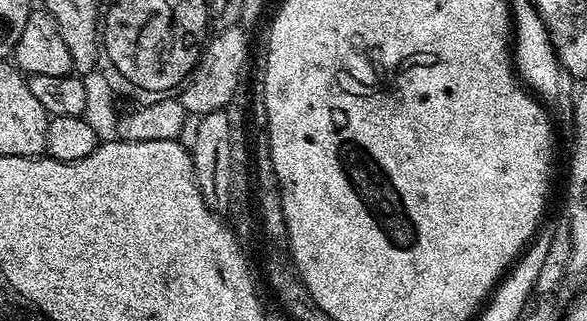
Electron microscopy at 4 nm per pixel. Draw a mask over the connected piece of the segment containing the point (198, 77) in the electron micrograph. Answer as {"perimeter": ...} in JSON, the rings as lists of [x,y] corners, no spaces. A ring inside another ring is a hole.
{"perimeter":[[[236,25],[216,30],[208,38],[194,71],[181,88],[181,102],[188,115],[200,116],[224,110],[240,94],[239,82],[247,67],[246,34],[248,32],[242,26]]]}

